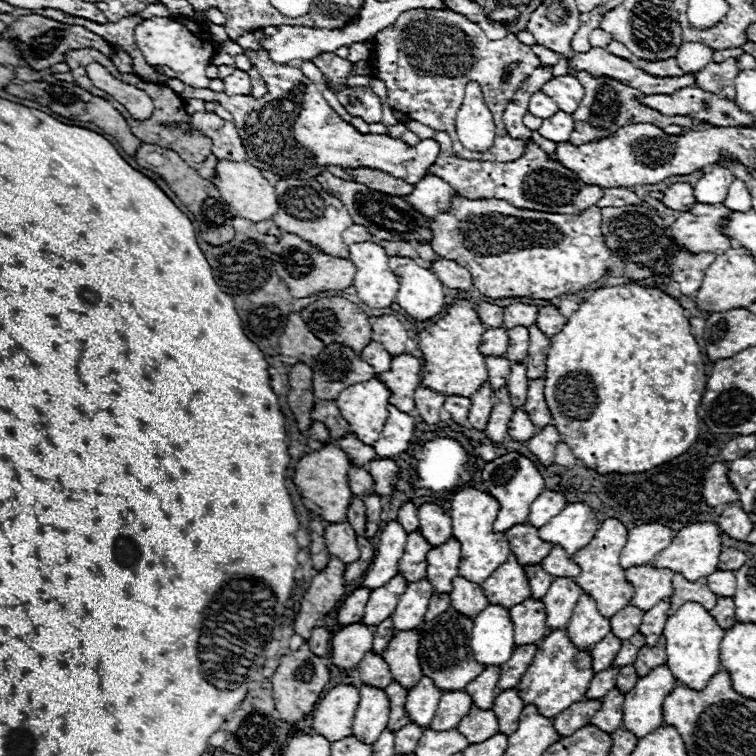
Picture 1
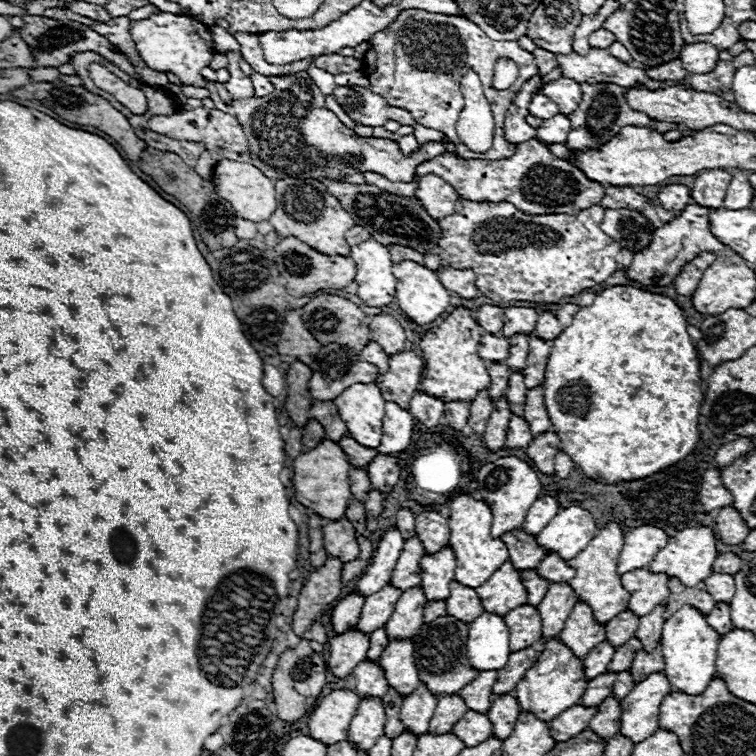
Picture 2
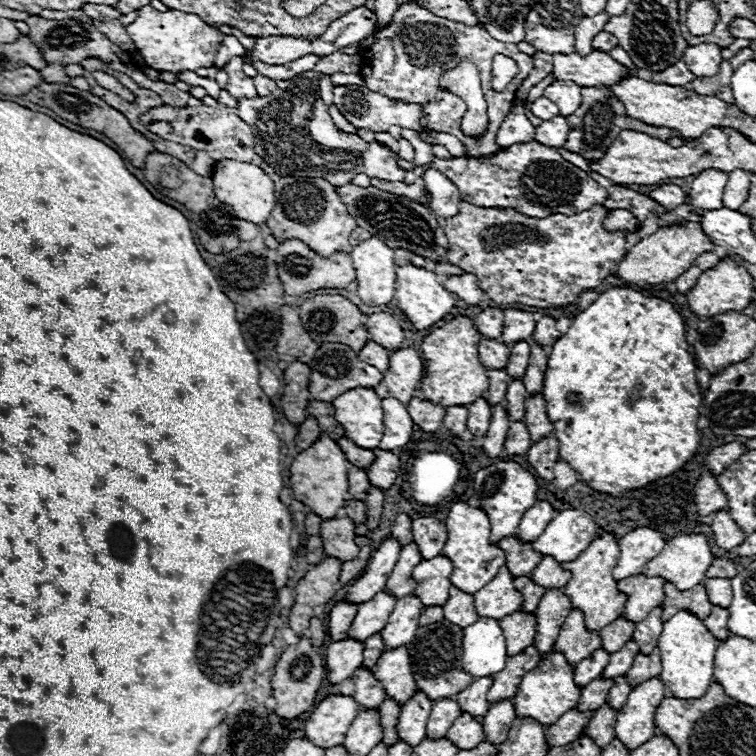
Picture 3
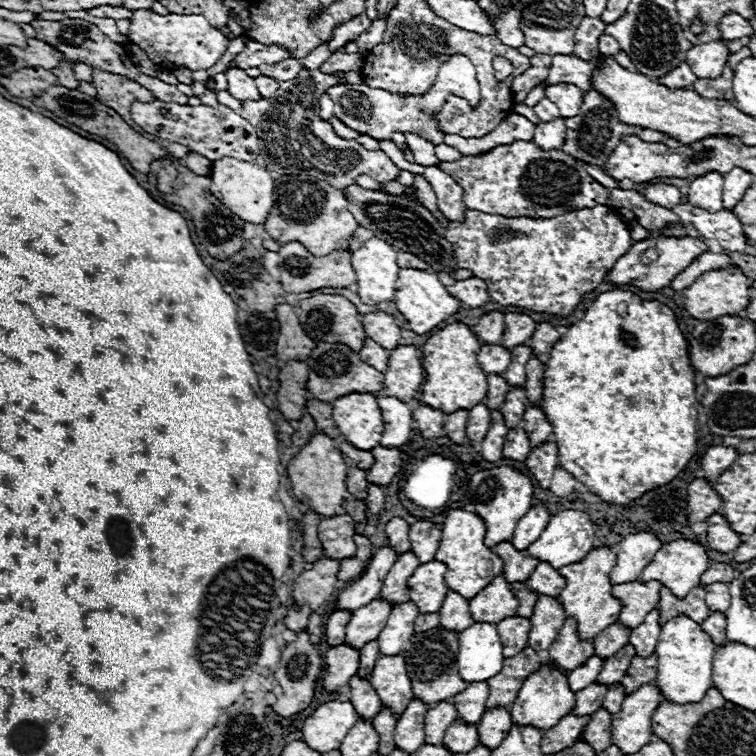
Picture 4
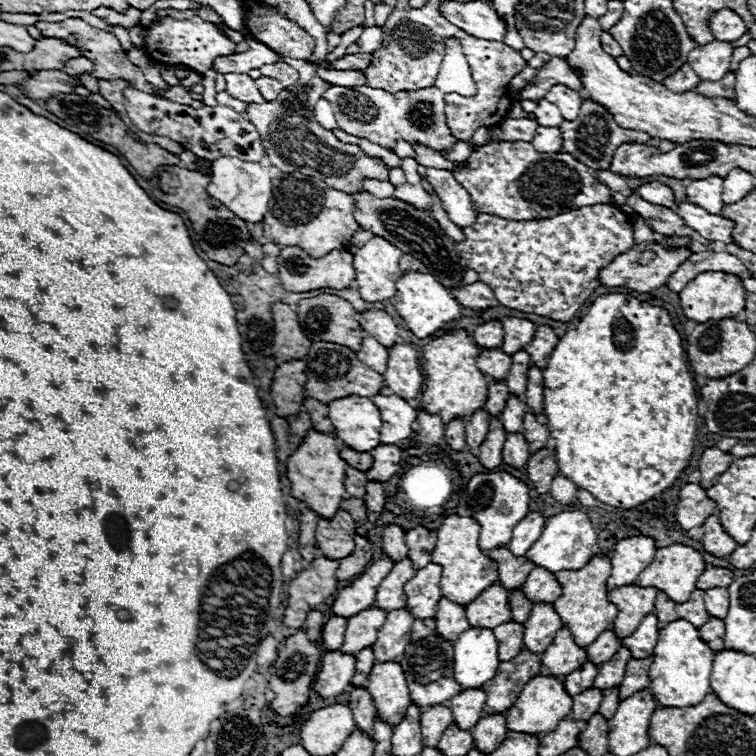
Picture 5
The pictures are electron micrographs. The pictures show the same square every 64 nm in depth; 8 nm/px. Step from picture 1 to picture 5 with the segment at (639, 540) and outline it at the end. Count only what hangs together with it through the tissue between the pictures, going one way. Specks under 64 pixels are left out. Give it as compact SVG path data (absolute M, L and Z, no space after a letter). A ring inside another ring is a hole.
M648 536L620 540L610 552L612 572L610 578L606 580L608 590L634 584L638 574L652 562L654 554L656 554L656 540L650 540Z

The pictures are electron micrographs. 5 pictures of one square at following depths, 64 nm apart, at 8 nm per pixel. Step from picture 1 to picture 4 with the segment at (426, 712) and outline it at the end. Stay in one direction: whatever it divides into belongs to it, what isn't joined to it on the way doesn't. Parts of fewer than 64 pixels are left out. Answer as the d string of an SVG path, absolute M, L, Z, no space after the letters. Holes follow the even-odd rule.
M412 698L402 716L396 722L394 742L398 748L406 752L416 752L424 744L424 716L428 704L418 698Z

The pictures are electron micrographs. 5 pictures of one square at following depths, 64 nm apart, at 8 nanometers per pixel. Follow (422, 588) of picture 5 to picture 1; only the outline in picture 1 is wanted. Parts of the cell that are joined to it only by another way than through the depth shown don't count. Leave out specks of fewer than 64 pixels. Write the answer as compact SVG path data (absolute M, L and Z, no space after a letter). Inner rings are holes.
M454 536L448 542L432 548L428 552L426 578L432 582L436 592L450 592L452 590L452 578L458 576L460 556L462 556L462 546Z

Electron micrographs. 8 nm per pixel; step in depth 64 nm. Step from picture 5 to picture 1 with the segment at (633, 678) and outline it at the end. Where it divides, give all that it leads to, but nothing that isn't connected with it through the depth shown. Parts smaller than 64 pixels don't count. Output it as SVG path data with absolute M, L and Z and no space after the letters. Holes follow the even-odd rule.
M660 640L660 644L654 646L654 648L642 646L642 648L638 650L638 658L636 658L634 666L636 666L636 672L638 672L640 676L644 676L644 674L648 674L650 670L654 670L656 666L664 664L664 662L666 662L666 648L664 648L664 640Z

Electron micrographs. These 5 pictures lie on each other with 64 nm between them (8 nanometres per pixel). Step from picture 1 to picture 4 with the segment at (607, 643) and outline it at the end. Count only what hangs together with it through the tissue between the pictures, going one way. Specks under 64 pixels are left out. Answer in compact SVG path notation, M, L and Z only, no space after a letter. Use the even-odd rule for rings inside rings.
M592 656L590 660L586 660L586 664L580 664L578 668L570 670L570 672L568 672L570 688L572 688L574 692L578 692L578 690L586 688L588 684L592 684L592 682L598 678L598 674L600 674L602 664L604 664L604 658Z

